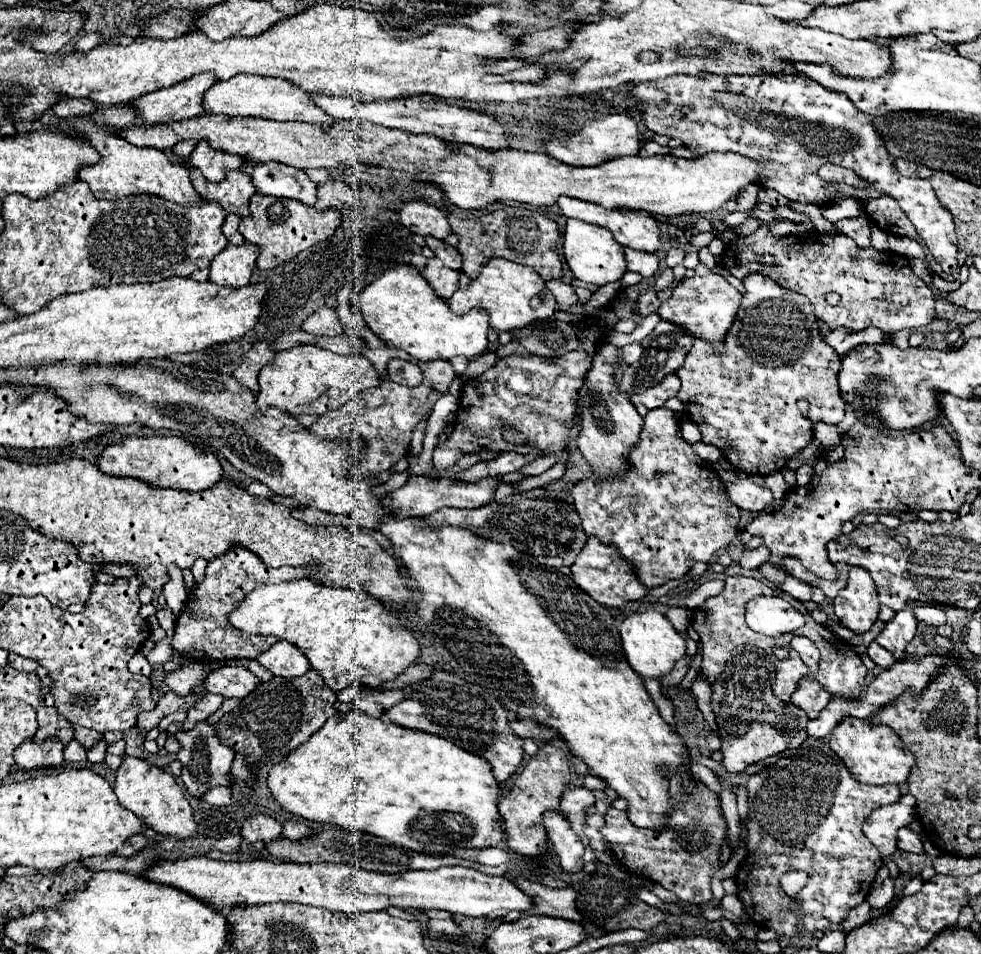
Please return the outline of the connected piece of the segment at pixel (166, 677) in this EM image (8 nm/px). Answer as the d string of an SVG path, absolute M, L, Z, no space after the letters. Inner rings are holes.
M193 662L193 664L187 664L187 666L181 666L173 672L163 672L163 678L161 682L173 690L175 694L189 694L193 686L197 686L201 682L201 664Z

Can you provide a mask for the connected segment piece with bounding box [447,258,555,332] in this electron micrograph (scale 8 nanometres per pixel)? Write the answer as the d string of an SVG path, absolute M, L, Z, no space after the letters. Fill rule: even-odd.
M491 258L487 264L483 264L481 274L473 278L465 288L459 288L447 300L447 304L451 306L455 314L465 314L471 308L485 308L491 314L491 328L495 328L497 332L503 332L513 328L525 328L529 322L537 318L553 316L555 304L547 304L547 300L553 302L553 298L545 290L547 290L545 280L533 268L505 260L505 258ZM535 296L543 300L539 308L531 308L531 298Z

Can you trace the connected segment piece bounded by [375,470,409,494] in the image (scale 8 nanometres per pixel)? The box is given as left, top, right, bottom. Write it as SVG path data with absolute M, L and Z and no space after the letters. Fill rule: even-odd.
M409 470L391 474L391 478L389 478L389 480L387 480L383 486L377 486L377 488L375 488L375 494L389 494L391 490L395 490L395 488L403 486L403 484L407 482L407 478L409 478Z

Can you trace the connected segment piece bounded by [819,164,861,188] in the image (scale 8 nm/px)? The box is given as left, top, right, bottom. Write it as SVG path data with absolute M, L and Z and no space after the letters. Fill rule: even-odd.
M825 164L821 170L819 170L819 176L829 180L829 182L845 182L849 186L857 186L857 180L861 180L853 170L849 168L843 168L843 166L837 166L837 164Z

